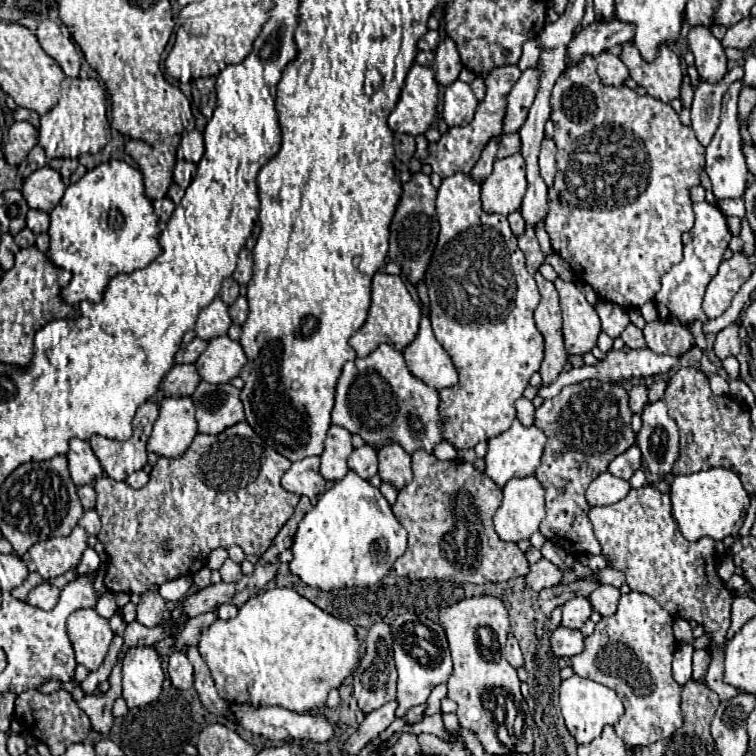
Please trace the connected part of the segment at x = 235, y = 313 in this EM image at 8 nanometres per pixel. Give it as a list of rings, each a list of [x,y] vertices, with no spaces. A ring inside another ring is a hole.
[[[240,296],[232,306],[230,306],[230,318],[234,324],[244,324],[248,318],[248,302],[244,296]]]

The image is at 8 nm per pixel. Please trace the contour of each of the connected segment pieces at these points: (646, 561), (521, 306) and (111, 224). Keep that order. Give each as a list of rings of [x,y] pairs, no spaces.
[[[652,484],[642,488],[632,488],[628,496],[610,506],[596,506],[588,512],[594,534],[602,544],[604,558],[610,560],[610,566],[622,570],[626,584],[632,590],[652,596],[664,610],[672,612],[676,618],[696,620],[704,624],[706,632],[712,634],[710,642],[710,668],[706,674],[706,684],[714,690],[720,700],[730,700],[738,694],[734,686],[722,682],[724,678],[724,636],[730,626],[730,606],[734,594],[726,588],[726,582],[716,574],[716,554],[714,540],[702,538],[696,542],[684,540],[672,514],[670,514],[670,496],[660,492]]]
[[[454,174],[442,180],[436,212],[440,236],[424,280],[428,286],[434,336],[450,354],[460,376],[457,385],[439,391],[442,436],[456,450],[468,450],[510,428],[516,418],[514,402],[522,396],[530,376],[540,368],[544,340],[534,324],[534,310],[540,302],[540,294],[534,278],[524,266],[524,254],[516,244],[516,236],[512,234],[506,216],[482,212],[480,186],[470,182],[466,174]]]
[[[110,160],[88,170],[76,184],[66,188],[66,194],[50,212],[50,260],[72,272],[72,282],[60,292],[64,302],[78,304],[82,300],[100,302],[108,282],[118,274],[128,274],[146,268],[156,256],[162,254],[160,248],[160,220],[152,208],[152,202],[144,194],[144,182],[140,170],[132,168],[124,160]]]

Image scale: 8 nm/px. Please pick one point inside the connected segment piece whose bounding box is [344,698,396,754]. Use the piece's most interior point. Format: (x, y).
(376, 722)

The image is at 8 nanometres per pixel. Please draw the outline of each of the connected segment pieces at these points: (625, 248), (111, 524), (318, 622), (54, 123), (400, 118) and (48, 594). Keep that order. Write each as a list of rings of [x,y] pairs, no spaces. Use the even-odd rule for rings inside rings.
[[[586,56],[578,66],[572,66],[560,76],[560,80],[556,80],[550,104],[552,104],[552,122],[556,126],[554,142],[558,148],[558,154],[556,154],[558,172],[556,172],[552,188],[548,190],[548,216],[546,216],[546,232],[550,236],[552,248],[564,262],[568,262],[574,276],[590,284],[592,290],[602,300],[620,304],[622,308],[640,308],[642,304],[652,300],[654,294],[660,290],[660,276],[682,260],[682,234],[688,232],[694,224],[690,188],[700,184],[700,170],[704,168],[704,146],[696,140],[694,132],[680,122],[672,106],[660,100],[654,100],[650,96],[640,96],[624,84],[620,88],[602,84],[602,80],[596,74],[596,60],[592,56]]]
[[[238,422],[220,432],[220,436],[196,434],[190,448],[178,458],[162,456],[150,472],[150,482],[140,490],[108,476],[98,478],[94,482],[94,490],[98,494],[96,512],[102,520],[98,540],[104,544],[108,554],[104,577],[107,590],[144,594],[152,584],[160,586],[168,580],[186,576],[188,572],[198,572],[204,566],[202,552],[206,552],[208,558],[208,554],[218,546],[230,548],[236,544],[246,556],[264,554],[298,504],[298,496],[286,492],[280,484],[280,478],[290,466],[292,462],[266,446],[248,422]]]
[[[285,587],[261,590],[240,607],[236,618],[218,618],[208,630],[202,632],[198,650],[210,668],[216,690],[224,700],[248,702],[256,706],[272,704],[294,712],[304,712],[314,706],[322,706],[330,688],[338,688],[360,658],[360,642],[348,622],[322,612],[296,590]]]
[[[64,78],[58,104],[40,118],[38,144],[50,158],[78,158],[80,154],[96,154],[108,142],[106,94],[94,78]]]
[[[414,64],[406,76],[400,100],[388,116],[388,126],[394,132],[410,136],[424,134],[436,116],[438,84],[430,66]]]
[[[42,582],[36,588],[32,588],[26,602],[30,606],[42,608],[42,610],[52,610],[56,606],[56,602],[58,602],[58,596],[60,596],[60,590],[56,586],[52,586],[48,582]]]

